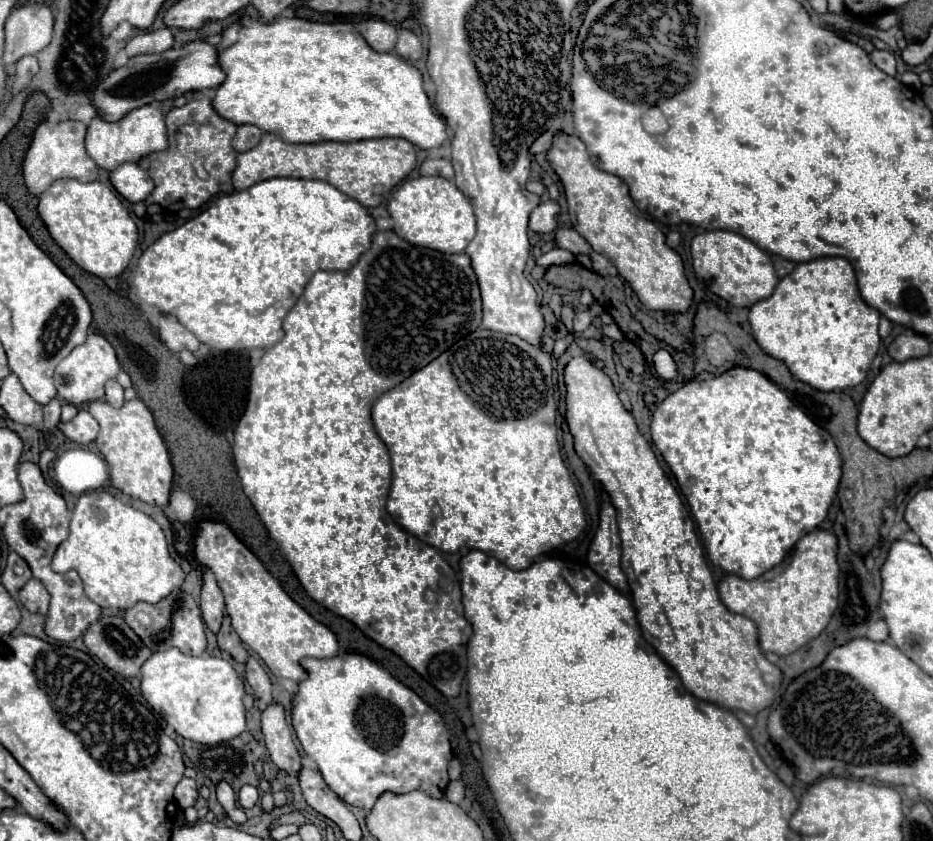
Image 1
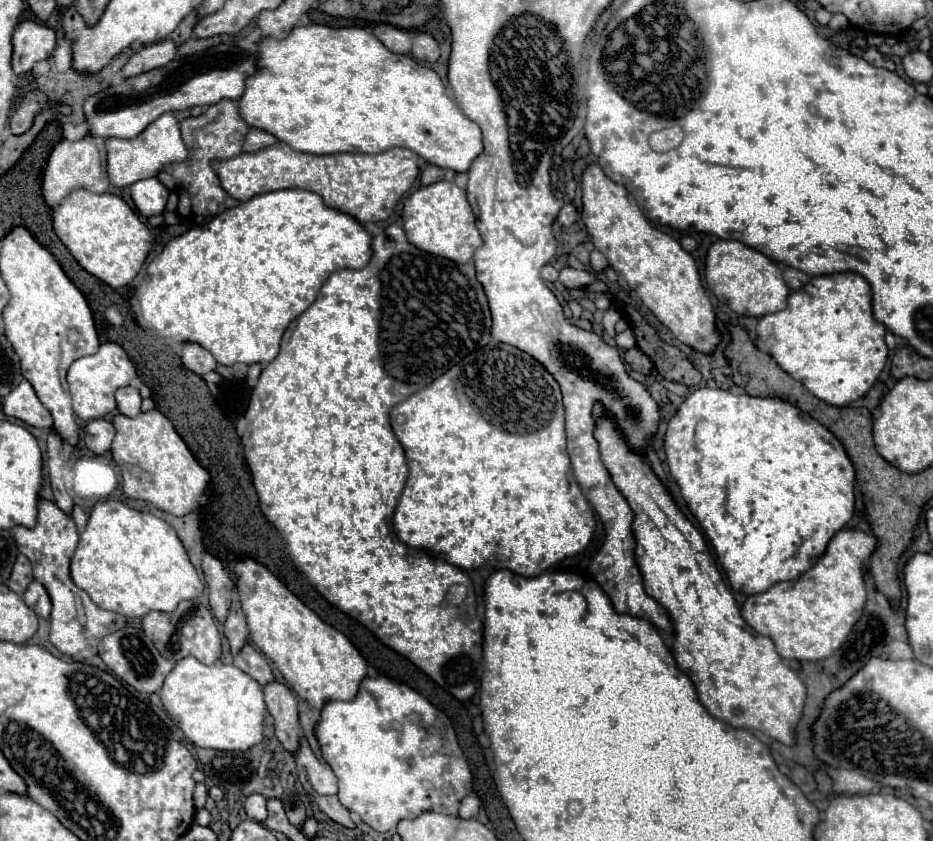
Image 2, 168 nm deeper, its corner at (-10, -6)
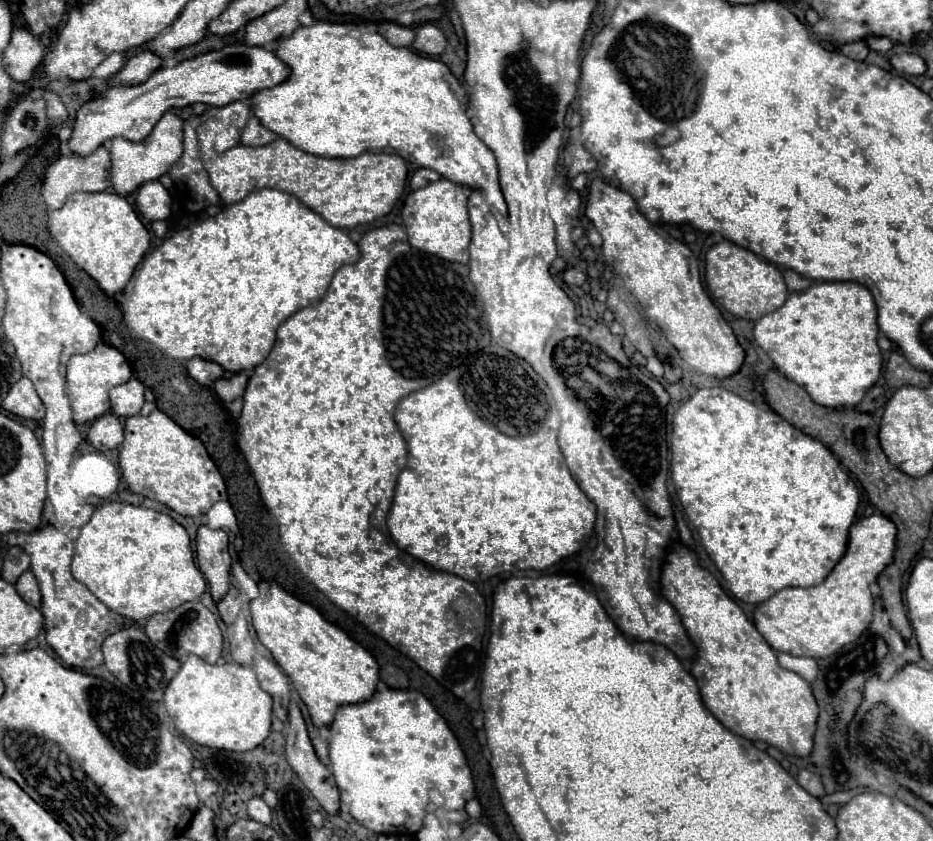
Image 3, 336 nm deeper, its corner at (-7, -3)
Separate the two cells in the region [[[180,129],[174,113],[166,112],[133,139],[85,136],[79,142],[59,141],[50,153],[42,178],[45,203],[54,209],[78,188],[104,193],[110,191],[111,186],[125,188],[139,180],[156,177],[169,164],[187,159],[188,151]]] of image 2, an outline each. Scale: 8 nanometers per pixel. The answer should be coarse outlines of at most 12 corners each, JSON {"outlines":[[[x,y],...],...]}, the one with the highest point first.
{"outlines":[[[166,112],[133,139],[106,138],[112,187],[183,162],[180,122]],[[104,138],[59,141],[42,178],[54,209],[73,190],[110,191]]]}

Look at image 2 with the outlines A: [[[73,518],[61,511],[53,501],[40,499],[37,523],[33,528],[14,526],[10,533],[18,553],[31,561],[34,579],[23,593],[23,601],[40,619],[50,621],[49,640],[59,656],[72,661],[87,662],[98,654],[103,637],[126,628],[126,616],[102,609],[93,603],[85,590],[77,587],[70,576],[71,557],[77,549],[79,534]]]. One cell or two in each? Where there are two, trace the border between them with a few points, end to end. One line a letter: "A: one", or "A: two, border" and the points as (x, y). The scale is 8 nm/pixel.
A: two, border (33, 579), (36, 579), (43, 586), (48, 595), (51, 605), (49, 619)

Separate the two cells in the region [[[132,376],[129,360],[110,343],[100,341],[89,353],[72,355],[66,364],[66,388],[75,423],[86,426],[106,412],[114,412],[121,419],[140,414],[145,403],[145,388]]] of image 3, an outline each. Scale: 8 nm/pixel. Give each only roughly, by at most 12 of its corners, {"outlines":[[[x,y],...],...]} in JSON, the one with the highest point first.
{"outlines":[[[100,341],[66,364],[77,425],[111,412],[111,387],[133,376],[129,360]],[[133,377],[111,387],[111,412],[121,419],[140,414],[144,384]]]}

